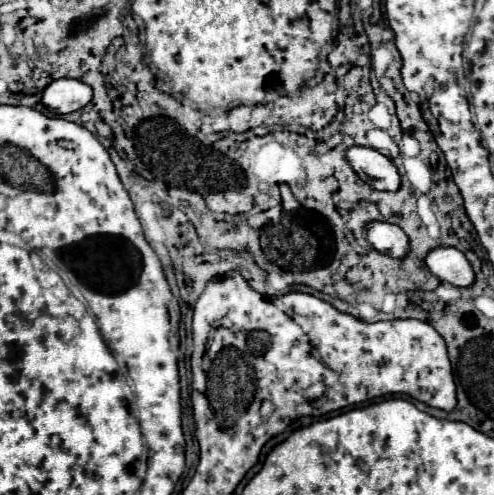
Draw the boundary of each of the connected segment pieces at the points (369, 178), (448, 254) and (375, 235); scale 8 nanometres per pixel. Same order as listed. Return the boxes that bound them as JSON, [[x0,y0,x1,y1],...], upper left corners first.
[[346,146,400,190],[424,246,474,288],[364,220,408,258]]

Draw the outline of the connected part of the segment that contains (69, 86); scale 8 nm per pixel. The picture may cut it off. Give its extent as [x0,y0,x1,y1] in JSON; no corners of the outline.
[42,78,92,116]

